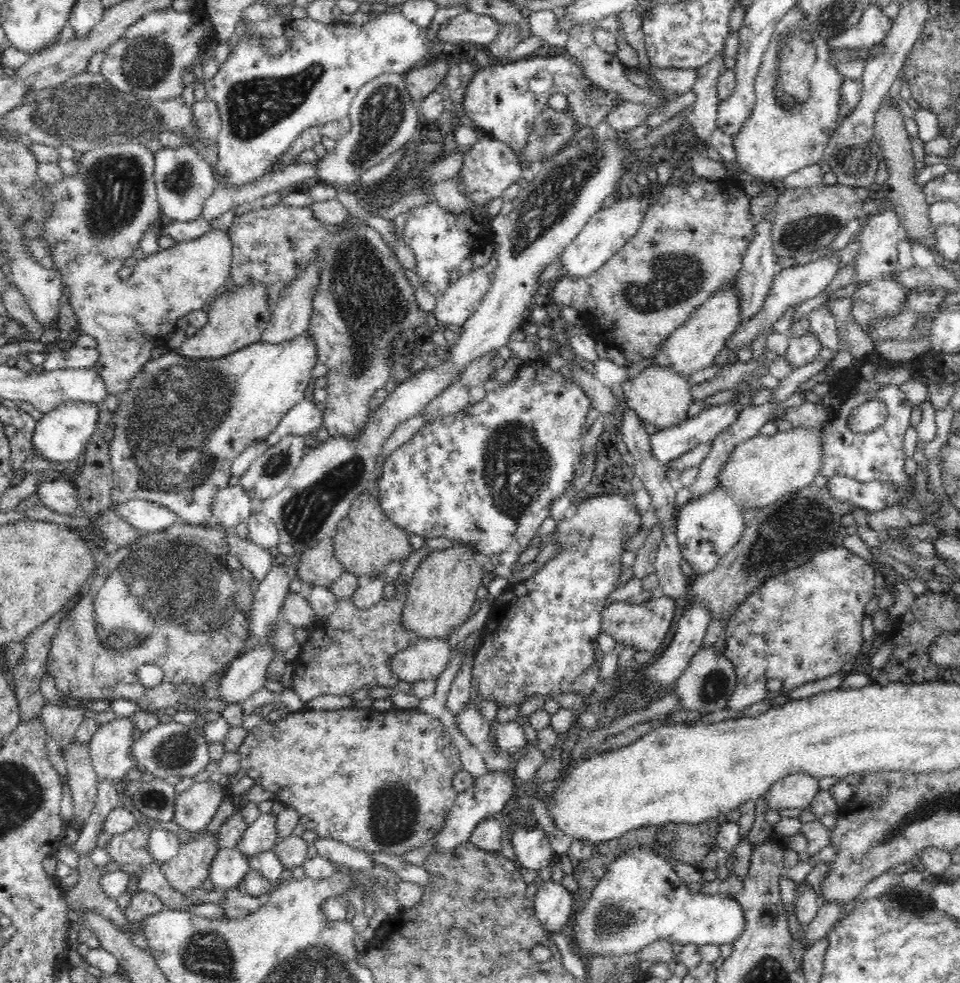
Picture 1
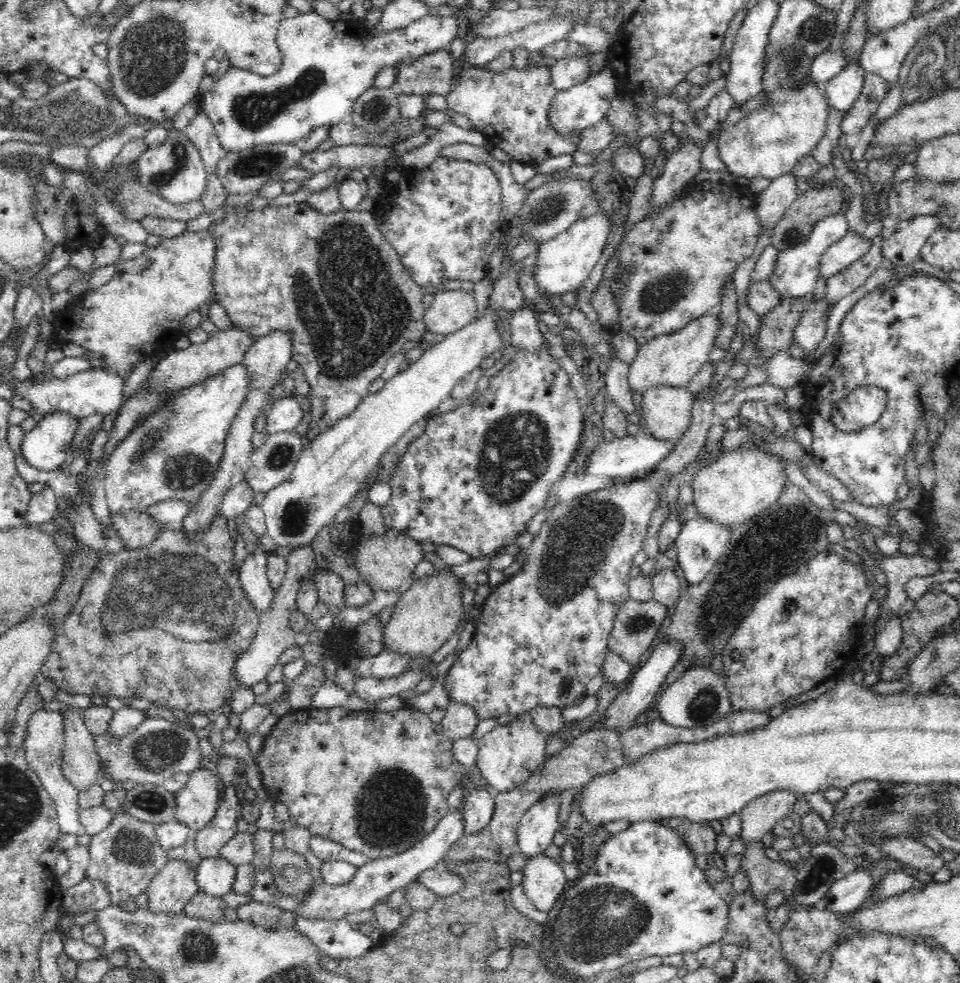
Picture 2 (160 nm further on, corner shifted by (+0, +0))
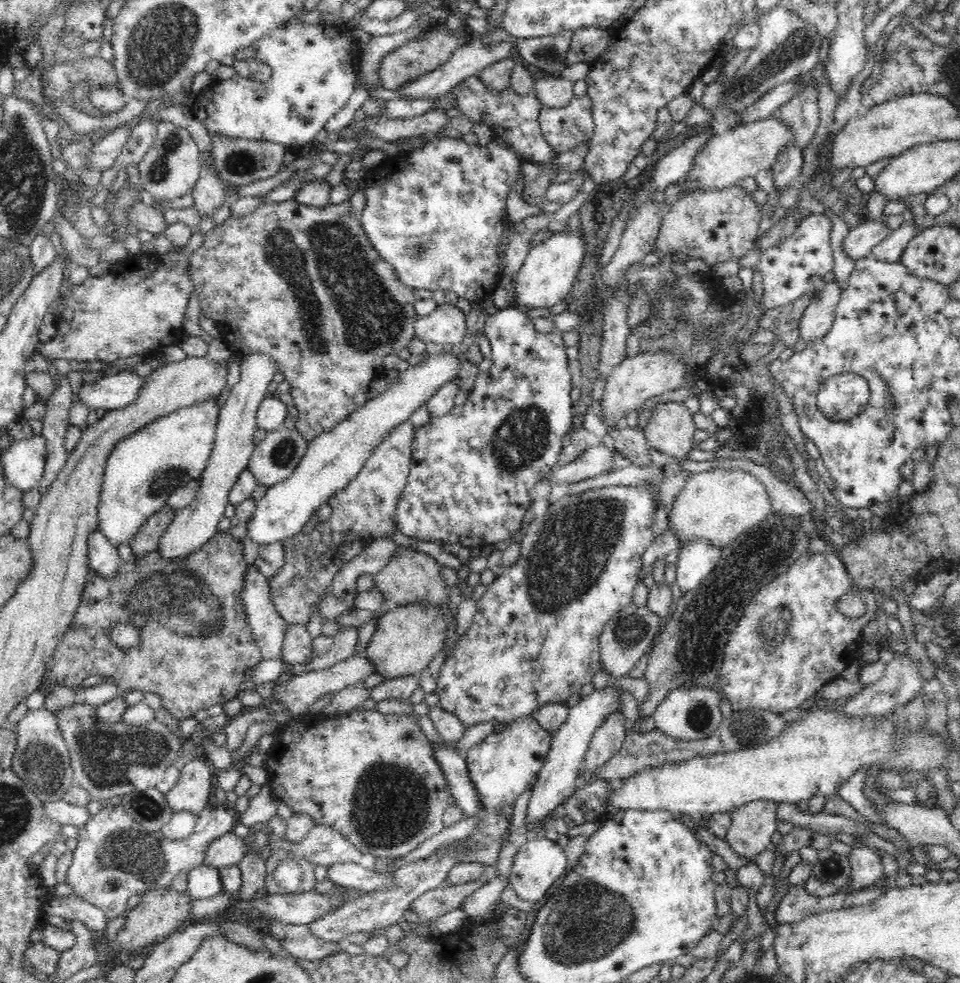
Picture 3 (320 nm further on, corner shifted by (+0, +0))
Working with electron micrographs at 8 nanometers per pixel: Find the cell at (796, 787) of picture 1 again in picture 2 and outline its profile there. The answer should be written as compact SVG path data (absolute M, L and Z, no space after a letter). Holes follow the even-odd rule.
M772 791L750 802L739 814L742 818L739 835L745 846L762 840L766 832L773 830L775 825L786 814L794 810L798 798L789 791Z

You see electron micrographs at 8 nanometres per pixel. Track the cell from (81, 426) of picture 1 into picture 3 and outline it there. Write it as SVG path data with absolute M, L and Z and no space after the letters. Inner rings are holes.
M40 434L28 438L28 440L15 440L8 450L3 452L1 458L4 476L14 488L23 492L32 490L40 482L45 471L46 462L46 439Z

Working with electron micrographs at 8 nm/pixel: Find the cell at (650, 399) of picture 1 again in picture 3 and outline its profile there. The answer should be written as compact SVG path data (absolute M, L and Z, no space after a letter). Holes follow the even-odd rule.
M683 403L658 404L644 428L647 443L658 452L682 460L694 446L692 412Z

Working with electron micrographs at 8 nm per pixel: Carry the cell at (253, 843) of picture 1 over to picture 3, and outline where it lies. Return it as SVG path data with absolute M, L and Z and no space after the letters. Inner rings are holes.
M234 831L227 832L216 838L204 853L203 864L220 869L237 865L245 856L246 841L234 835Z

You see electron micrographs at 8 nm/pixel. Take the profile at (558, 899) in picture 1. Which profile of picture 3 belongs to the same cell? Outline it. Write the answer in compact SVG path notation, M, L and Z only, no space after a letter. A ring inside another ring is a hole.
M531 836L522 844L515 854L512 871L509 877L509 886L516 891L516 894L525 901L540 905L543 898L548 896L551 888L566 876L568 858L564 853L564 846L547 837Z

